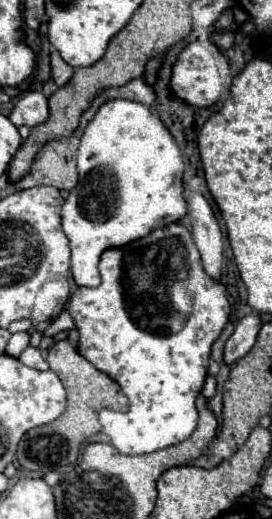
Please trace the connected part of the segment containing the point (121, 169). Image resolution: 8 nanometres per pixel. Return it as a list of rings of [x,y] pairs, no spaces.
[[[128,98],[108,100],[98,108],[80,138],[76,166],[80,170],[80,180],[62,206],[62,230],[70,240],[70,273],[73,280],[78,286],[93,288],[100,284],[98,256],[104,248],[122,246],[130,240],[146,236],[158,226],[178,222],[185,216],[187,206],[182,178],[186,166],[176,138],[154,108]]]

